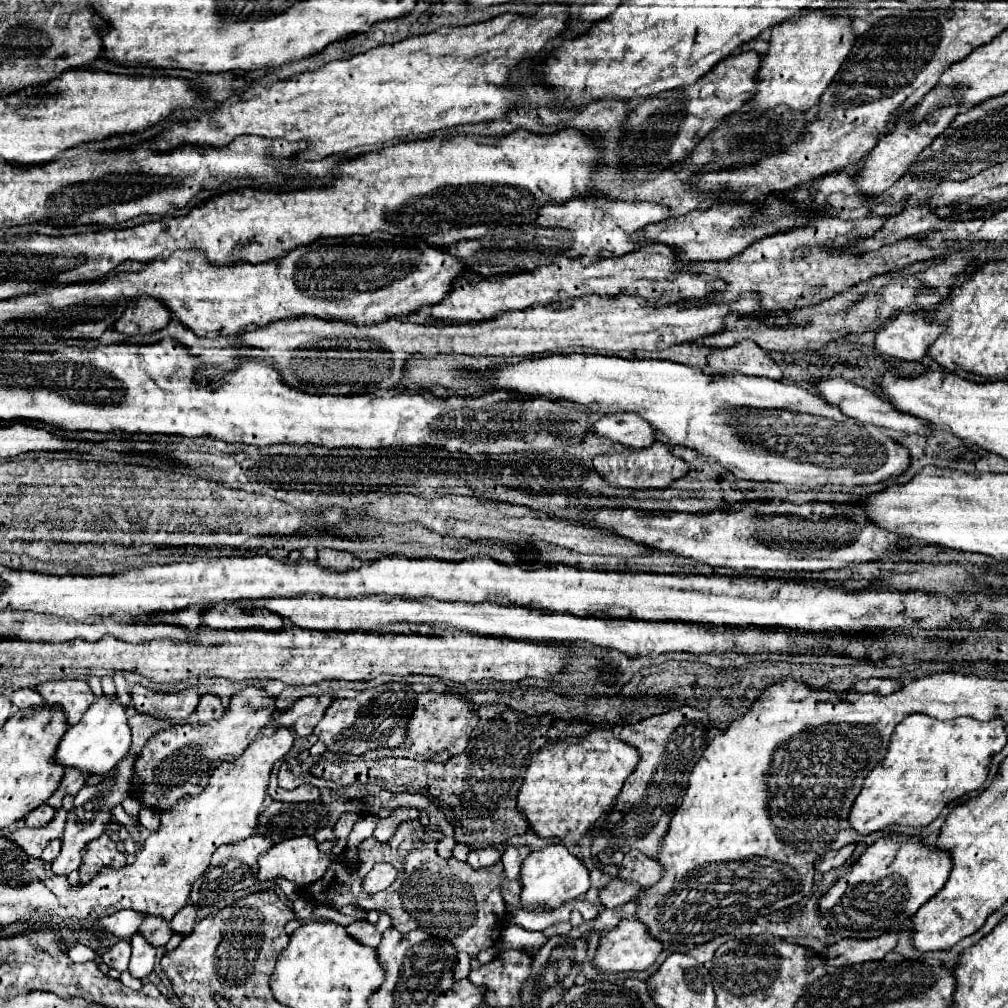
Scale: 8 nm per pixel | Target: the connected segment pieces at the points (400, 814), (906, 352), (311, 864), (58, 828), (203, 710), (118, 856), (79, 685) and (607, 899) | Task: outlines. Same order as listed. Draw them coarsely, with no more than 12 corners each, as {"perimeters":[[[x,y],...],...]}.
{"perimeters":[[[397,808],[379,820],[373,838],[389,842],[401,822],[419,820],[419,810]],[[923,312],[899,314],[877,330],[879,354],[919,362],[943,326]],[[311,836],[289,838],[259,858],[257,880],[307,886],[325,874]],[[57,810],[51,826],[19,828],[7,838],[33,858],[61,838],[67,812]],[[201,696],[197,718],[201,724],[219,720],[223,704],[217,696]],[[107,834],[87,846],[79,886],[107,866],[123,868],[125,854]],[[85,680],[37,686],[47,706],[59,706],[73,726],[95,696]],[[613,878],[599,890],[605,908],[633,900],[639,884]]]}

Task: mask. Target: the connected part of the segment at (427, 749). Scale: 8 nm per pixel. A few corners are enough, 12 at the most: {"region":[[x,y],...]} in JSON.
{"region":[[459,694],[415,696],[405,742],[375,758],[447,762],[479,718]]}

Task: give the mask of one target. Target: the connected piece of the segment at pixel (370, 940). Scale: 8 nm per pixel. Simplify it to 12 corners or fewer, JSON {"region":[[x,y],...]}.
{"region":[[353,922],[345,932],[359,944],[375,948],[381,934],[369,922]]}

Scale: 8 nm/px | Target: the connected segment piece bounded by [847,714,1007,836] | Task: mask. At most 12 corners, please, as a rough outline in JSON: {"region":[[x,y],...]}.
{"region":[[907,716],[849,810],[921,828],[979,790],[999,718]]}

